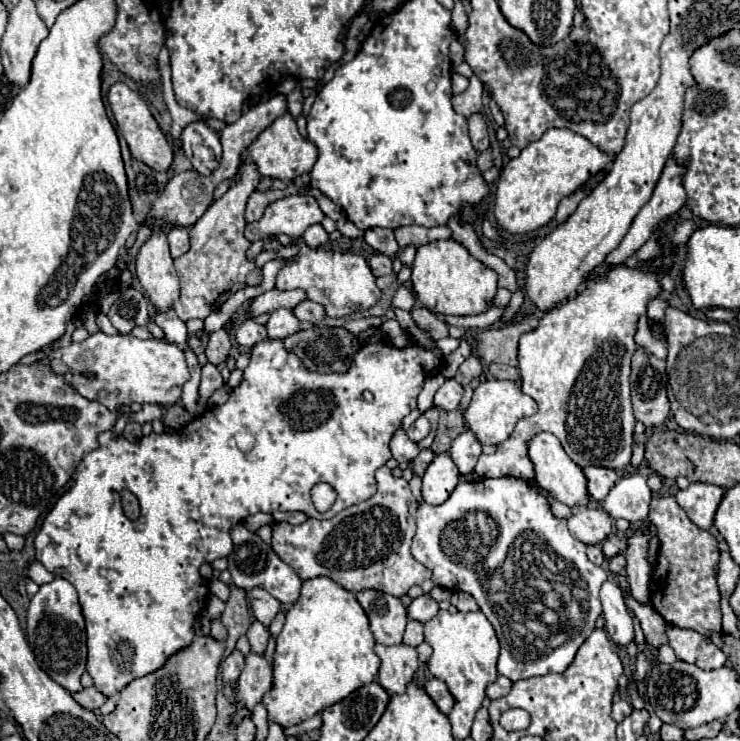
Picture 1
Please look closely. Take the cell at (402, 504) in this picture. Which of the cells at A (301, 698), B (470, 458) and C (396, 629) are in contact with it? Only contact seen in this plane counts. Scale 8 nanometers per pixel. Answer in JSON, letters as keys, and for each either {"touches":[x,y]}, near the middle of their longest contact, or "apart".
{"A":{"touches":[332,580]},"B":"apart","C":{"touches":[380,590]}}

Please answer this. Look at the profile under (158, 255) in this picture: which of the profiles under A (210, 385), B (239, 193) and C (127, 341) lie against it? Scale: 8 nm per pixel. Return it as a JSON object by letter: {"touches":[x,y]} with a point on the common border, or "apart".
{"A":"apart","B":{"touches":[178,280]},"C":"apart"}

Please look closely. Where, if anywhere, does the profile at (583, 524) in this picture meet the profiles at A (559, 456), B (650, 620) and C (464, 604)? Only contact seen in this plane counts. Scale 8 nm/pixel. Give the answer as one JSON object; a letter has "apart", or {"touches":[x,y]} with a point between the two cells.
{"A":{"touches":[583,506]},"B":"apart","C":"apart"}

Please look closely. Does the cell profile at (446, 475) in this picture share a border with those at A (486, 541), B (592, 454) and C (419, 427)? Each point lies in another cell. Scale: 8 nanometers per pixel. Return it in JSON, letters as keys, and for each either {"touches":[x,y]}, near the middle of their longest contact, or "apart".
{"A":{"touches":[445,498]},"B":"apart","C":"apart"}

